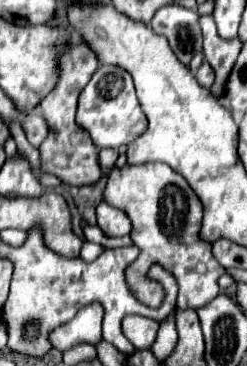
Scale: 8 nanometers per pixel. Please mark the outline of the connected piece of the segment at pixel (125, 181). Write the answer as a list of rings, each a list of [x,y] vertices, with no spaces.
[[[144,163],[144,165],[124,165],[122,169],[114,167],[106,189],[104,189],[104,199],[108,205],[122,209],[130,219],[132,219],[132,241],[140,249],[140,255],[132,267],[128,267],[128,281],[142,281],[142,269],[146,271],[150,265],[158,263],[164,267],[168,273],[174,275],[178,281],[178,309],[198,309],[208,305],[218,293],[218,277],[224,273],[224,267],[214,259],[212,255],[212,245],[204,243],[198,237],[200,231],[200,219],[202,219],[202,203],[196,197],[196,193],[190,189],[186,179],[172,171],[164,163]]]

